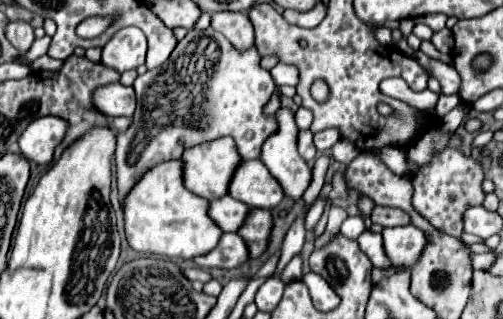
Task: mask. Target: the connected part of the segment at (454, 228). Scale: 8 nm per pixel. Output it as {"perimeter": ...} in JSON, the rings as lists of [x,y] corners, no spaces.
{"perimeter":[[[452,132],[446,148],[442,148],[442,152],[434,152],[434,160],[430,160],[426,168],[418,164],[408,164],[408,170],[404,174],[414,186],[414,200],[412,200],[414,208],[424,218],[428,218],[434,228],[450,236],[462,236],[464,232],[462,216],[466,208],[482,204],[486,196],[482,190],[484,166],[480,164],[478,158],[466,156],[460,148],[462,148],[462,138],[456,132]]]}

